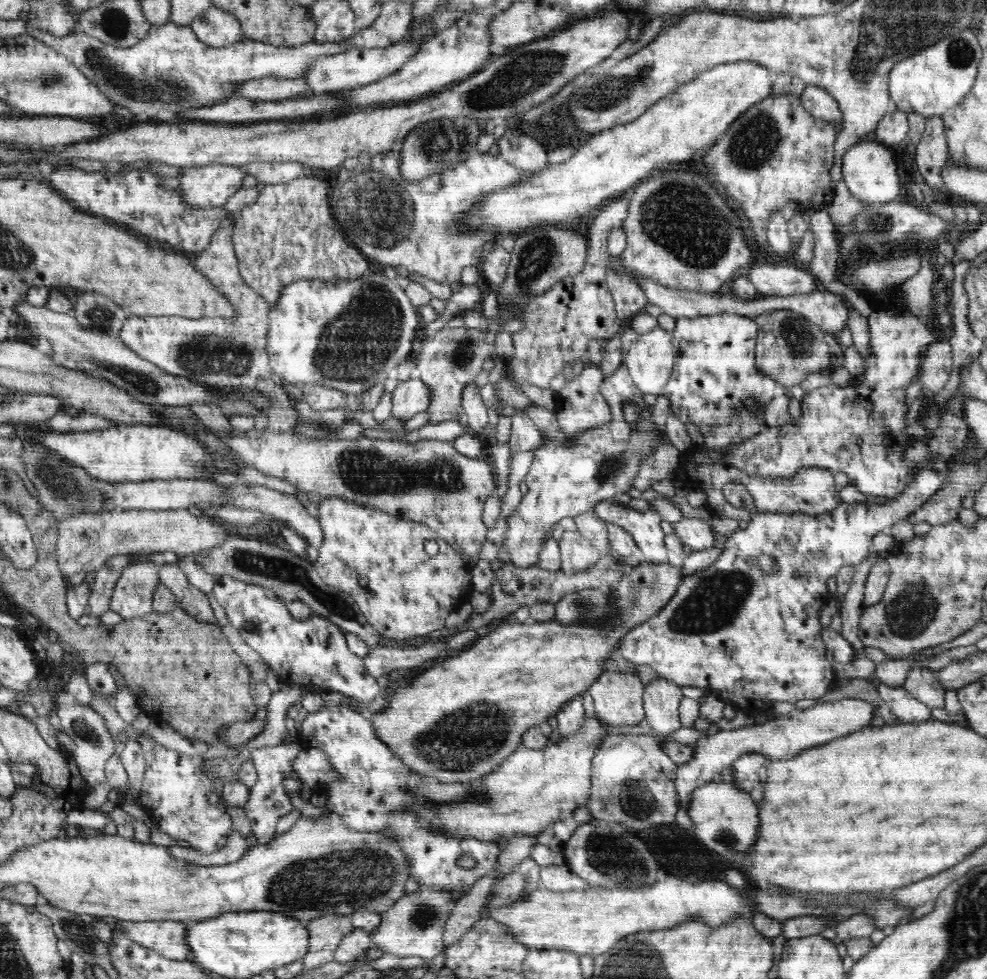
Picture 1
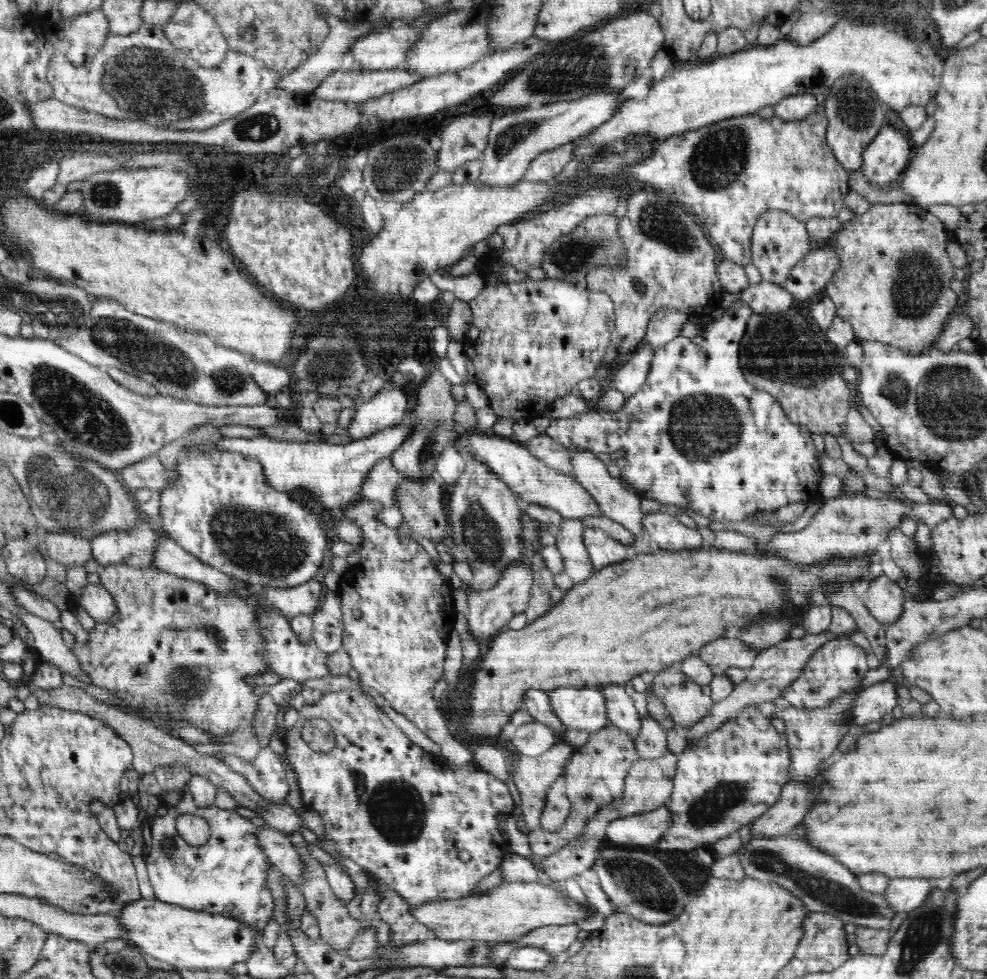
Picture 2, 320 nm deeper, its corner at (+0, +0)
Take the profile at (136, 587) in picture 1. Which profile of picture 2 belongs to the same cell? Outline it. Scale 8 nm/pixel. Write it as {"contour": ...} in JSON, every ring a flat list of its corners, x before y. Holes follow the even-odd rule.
{"contour":[[87,583,73,605,81,607,96,623,112,622,118,607,112,595,100,584]]}

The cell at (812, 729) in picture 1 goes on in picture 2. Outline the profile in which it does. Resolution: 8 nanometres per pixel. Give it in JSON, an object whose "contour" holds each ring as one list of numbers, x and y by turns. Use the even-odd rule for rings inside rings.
{"contour":[[664,804,652,812,609,822,605,840,618,845,652,845,668,830,670,823,671,812]]}

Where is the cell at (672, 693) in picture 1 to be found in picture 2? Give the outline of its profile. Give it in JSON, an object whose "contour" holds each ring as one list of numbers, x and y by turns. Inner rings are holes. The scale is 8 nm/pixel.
{"contour":[[651,716,641,720,638,736,632,739,636,753,646,761,659,760,667,754,667,734]]}

